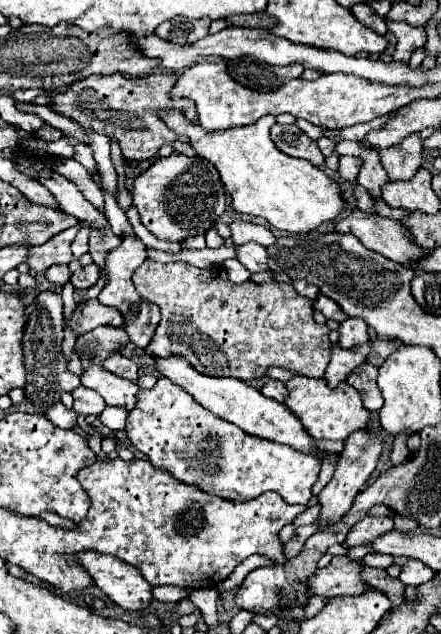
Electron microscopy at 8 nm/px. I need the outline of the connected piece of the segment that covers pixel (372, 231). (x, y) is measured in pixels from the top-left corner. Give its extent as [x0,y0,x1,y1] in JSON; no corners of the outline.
[335,207,425,267]

